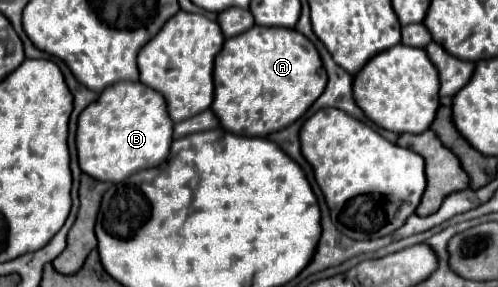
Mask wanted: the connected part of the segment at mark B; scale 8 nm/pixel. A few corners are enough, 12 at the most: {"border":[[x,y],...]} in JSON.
{"border":[[107,87],[81,115],[83,173],[119,183],[173,143],[163,95]]}

